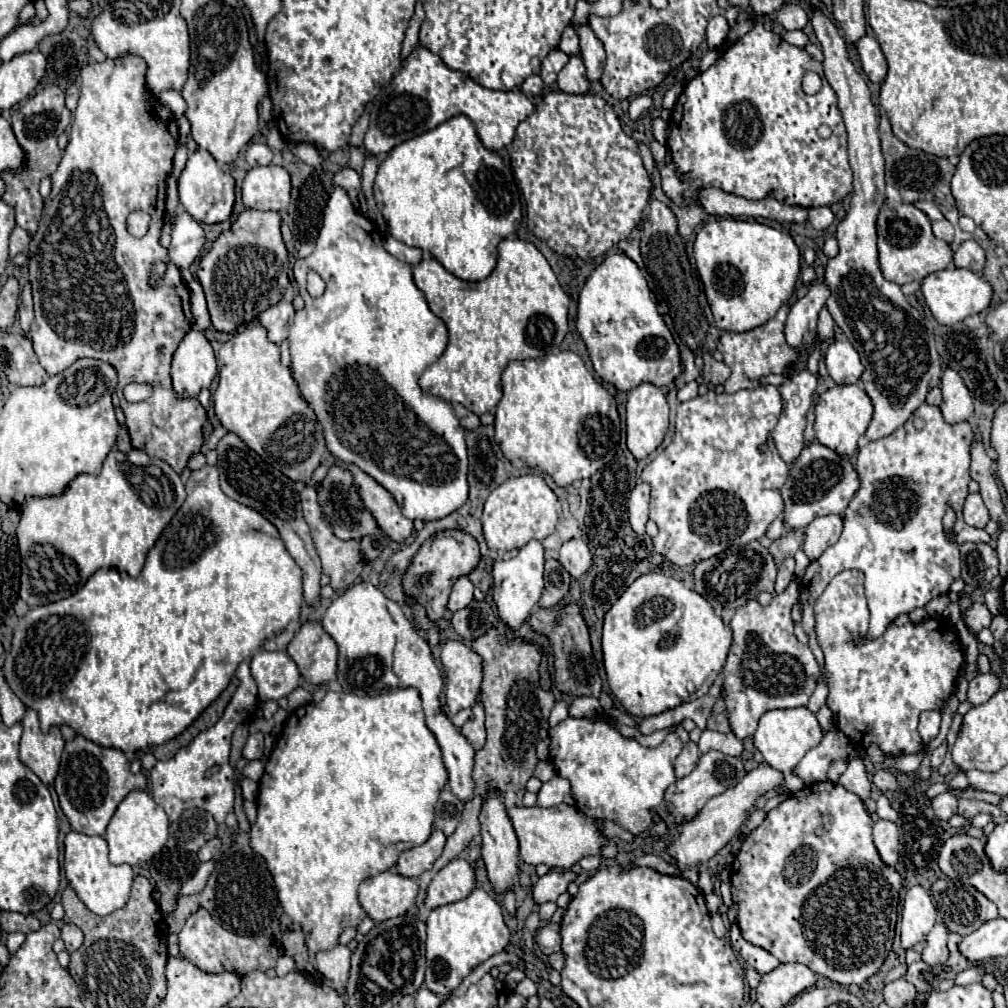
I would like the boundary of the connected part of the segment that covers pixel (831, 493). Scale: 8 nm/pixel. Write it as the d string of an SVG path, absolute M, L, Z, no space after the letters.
M812 442L804 446L798 460L790 464L790 478L782 486L784 524L788 528L802 530L818 516L844 514L846 506L850 504L858 488L860 488L860 478L852 468L852 464L848 462L848 458L844 458L844 472L842 472L842 456L818 442Z

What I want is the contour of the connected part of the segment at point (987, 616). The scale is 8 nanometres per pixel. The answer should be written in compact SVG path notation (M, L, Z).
M974 602L964 614L964 622L966 622L966 626L972 634L978 634L982 628L988 628L990 620L992 620L990 610L984 604L978 604L978 602Z

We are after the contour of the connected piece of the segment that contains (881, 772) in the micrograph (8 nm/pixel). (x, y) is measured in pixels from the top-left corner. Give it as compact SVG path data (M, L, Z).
M874 768L872 770L872 782L882 790L882 792L888 792L888 790L896 790L898 788L898 782L894 778L894 774L886 768Z

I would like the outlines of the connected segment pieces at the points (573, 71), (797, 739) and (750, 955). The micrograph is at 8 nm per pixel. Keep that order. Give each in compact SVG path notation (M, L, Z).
M570 56L568 64L558 74L558 86L562 92L568 94L586 94L590 90L586 68L580 56Z
M800 706L800 708L790 708L790 710L770 710L758 722L758 730L754 732L754 746L760 750L766 764L784 772L786 789L790 793L795 793L804 788L805 784L799 783L799 779L792 775L792 768L798 766L798 762L810 748L818 746L822 736L824 736L822 728L816 716L808 708Z
M736 924L730 928L730 942L732 942L732 950L738 952L740 958L742 958L746 964L750 964L752 968L756 968L760 974L766 974L766 972L774 970L774 968L780 964L768 950L746 942L746 940L742 938L742 934L740 934L740 930L738 930Z

